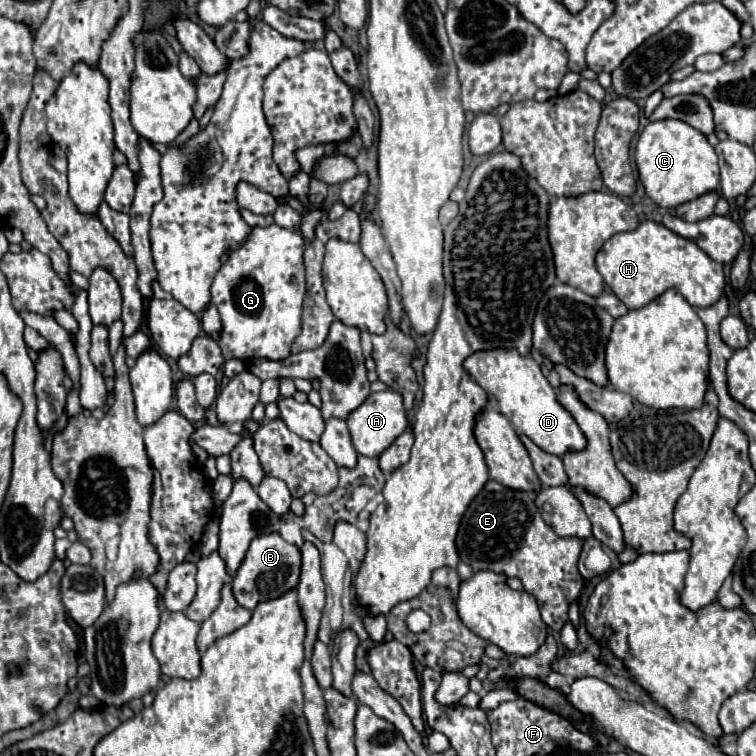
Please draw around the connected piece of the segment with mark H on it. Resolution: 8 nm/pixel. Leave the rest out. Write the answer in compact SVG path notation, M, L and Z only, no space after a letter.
M643 221L635 231L613 235L605 241L595 261L607 287L629 309L645 307L667 289L677 289L693 307L711 307L711 303L721 299L725 289L723 265L715 263L693 241L655 221Z

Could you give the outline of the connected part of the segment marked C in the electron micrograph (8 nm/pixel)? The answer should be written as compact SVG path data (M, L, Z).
M663 119L649 123L639 135L635 161L645 193L661 207L679 207L699 195L719 189L717 153L707 137L685 121Z

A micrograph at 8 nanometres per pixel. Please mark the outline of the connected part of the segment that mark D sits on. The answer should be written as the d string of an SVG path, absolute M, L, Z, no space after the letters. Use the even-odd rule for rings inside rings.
M491 349L473 353L465 359L465 369L471 377L497 399L501 413L513 423L519 435L527 435L545 453L563 457L569 451L583 451L587 439L579 429L573 415L559 403L555 389L541 373L539 363L533 357L523 357L515 349Z

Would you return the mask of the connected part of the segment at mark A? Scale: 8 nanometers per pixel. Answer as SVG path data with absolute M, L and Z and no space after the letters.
M391 389L381 393L371 393L365 399L365 403L347 417L347 425L349 425L349 433L353 437L353 447L357 449L357 453L367 457L379 457L409 425L405 407L403 407L403 397Z

